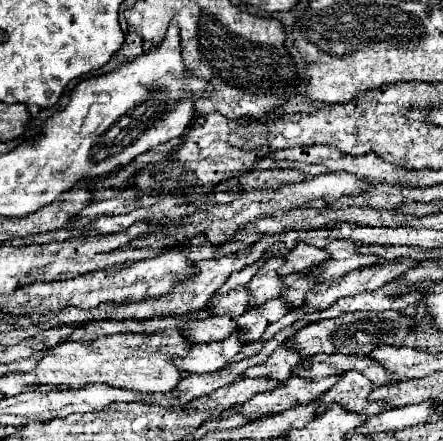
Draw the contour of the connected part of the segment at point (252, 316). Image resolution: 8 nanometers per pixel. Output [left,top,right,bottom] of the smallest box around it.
[240,298,292,342]

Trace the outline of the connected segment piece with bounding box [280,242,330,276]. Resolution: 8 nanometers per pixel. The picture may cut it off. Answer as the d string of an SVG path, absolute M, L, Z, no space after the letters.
M300 242L288 256L286 256L286 264L280 268L280 276L288 276L292 272L304 272L312 266L320 266L322 262L326 262L330 258L328 250L324 248L316 248L310 246L306 242Z

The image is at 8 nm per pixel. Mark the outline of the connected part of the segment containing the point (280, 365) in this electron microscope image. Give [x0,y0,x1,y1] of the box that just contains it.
[244,344,302,380]

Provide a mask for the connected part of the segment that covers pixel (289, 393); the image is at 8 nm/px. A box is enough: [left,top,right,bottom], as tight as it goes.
[222,374,340,416]

